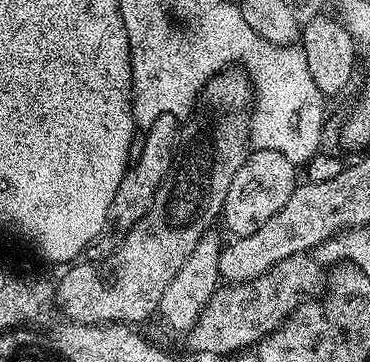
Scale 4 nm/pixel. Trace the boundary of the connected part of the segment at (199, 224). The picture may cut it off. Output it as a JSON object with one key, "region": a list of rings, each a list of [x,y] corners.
{"region":[[[241,66],[222,69],[202,87],[196,101],[197,111],[181,125],[178,133],[178,147],[174,154],[174,165],[182,168],[182,172],[178,172],[178,192],[174,192],[174,176],[168,173],[156,190],[148,214],[144,214],[144,218],[140,218],[140,222],[128,230],[122,245],[108,259],[101,262],[74,262],[65,269],[66,277],[59,282],[58,288],[56,284],[56,304],[66,311],[67,321],[76,324],[120,323],[138,326],[141,320],[159,311],[162,293],[179,273],[202,236],[211,229],[210,223],[221,217],[224,198],[228,198],[228,186],[232,186],[232,178],[246,161],[251,147],[250,118],[255,100],[250,75]]]}

